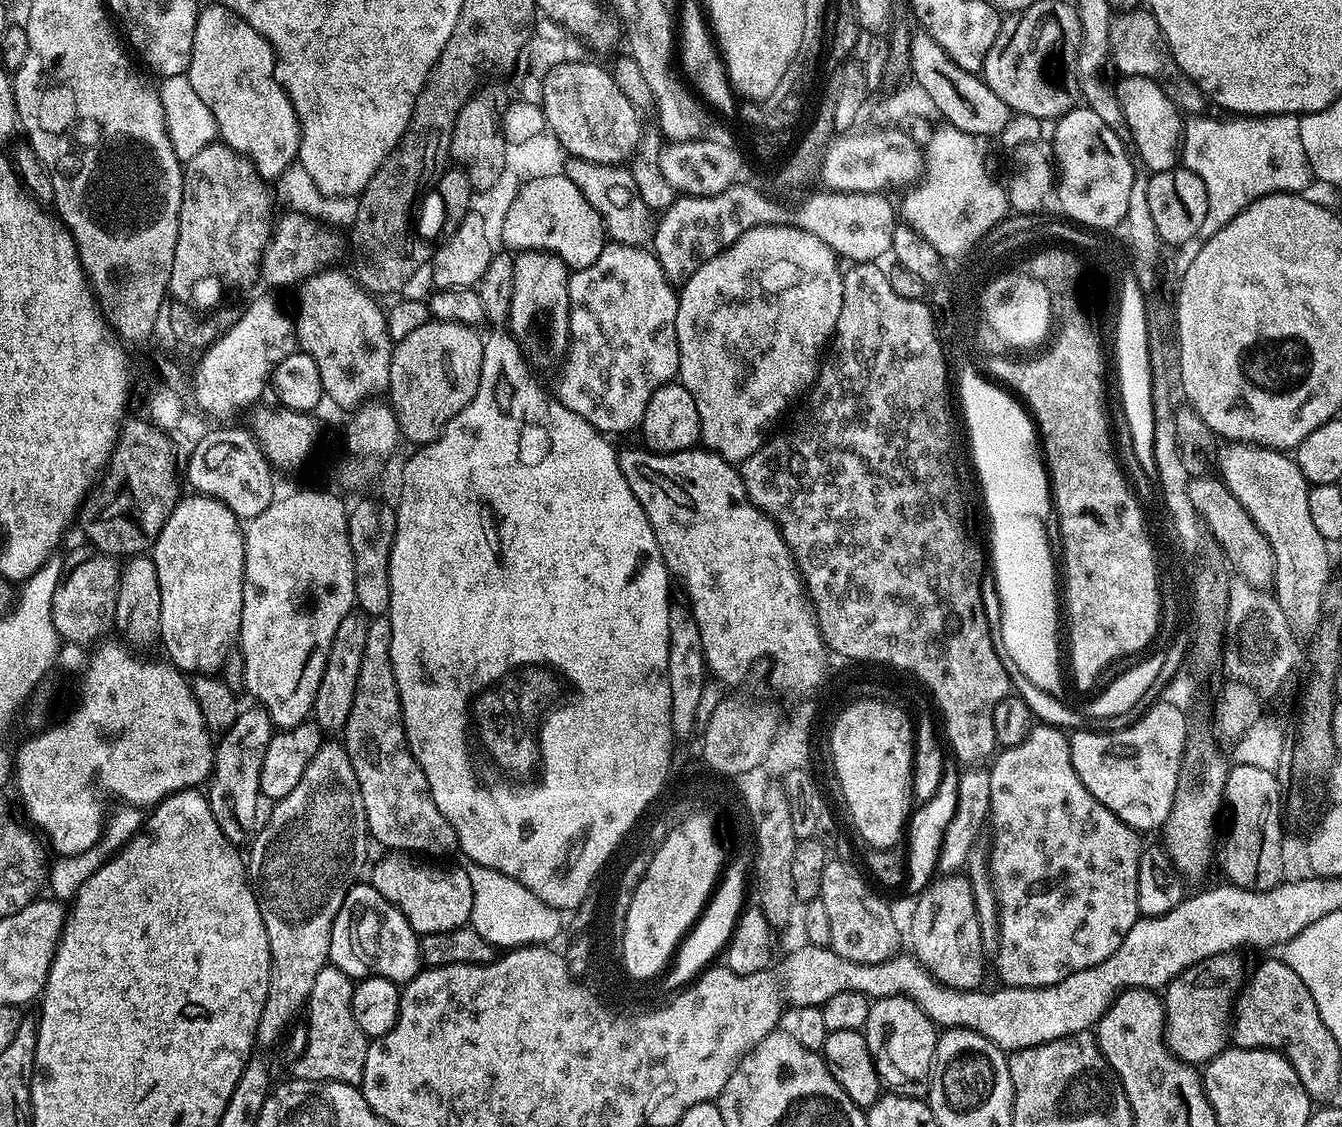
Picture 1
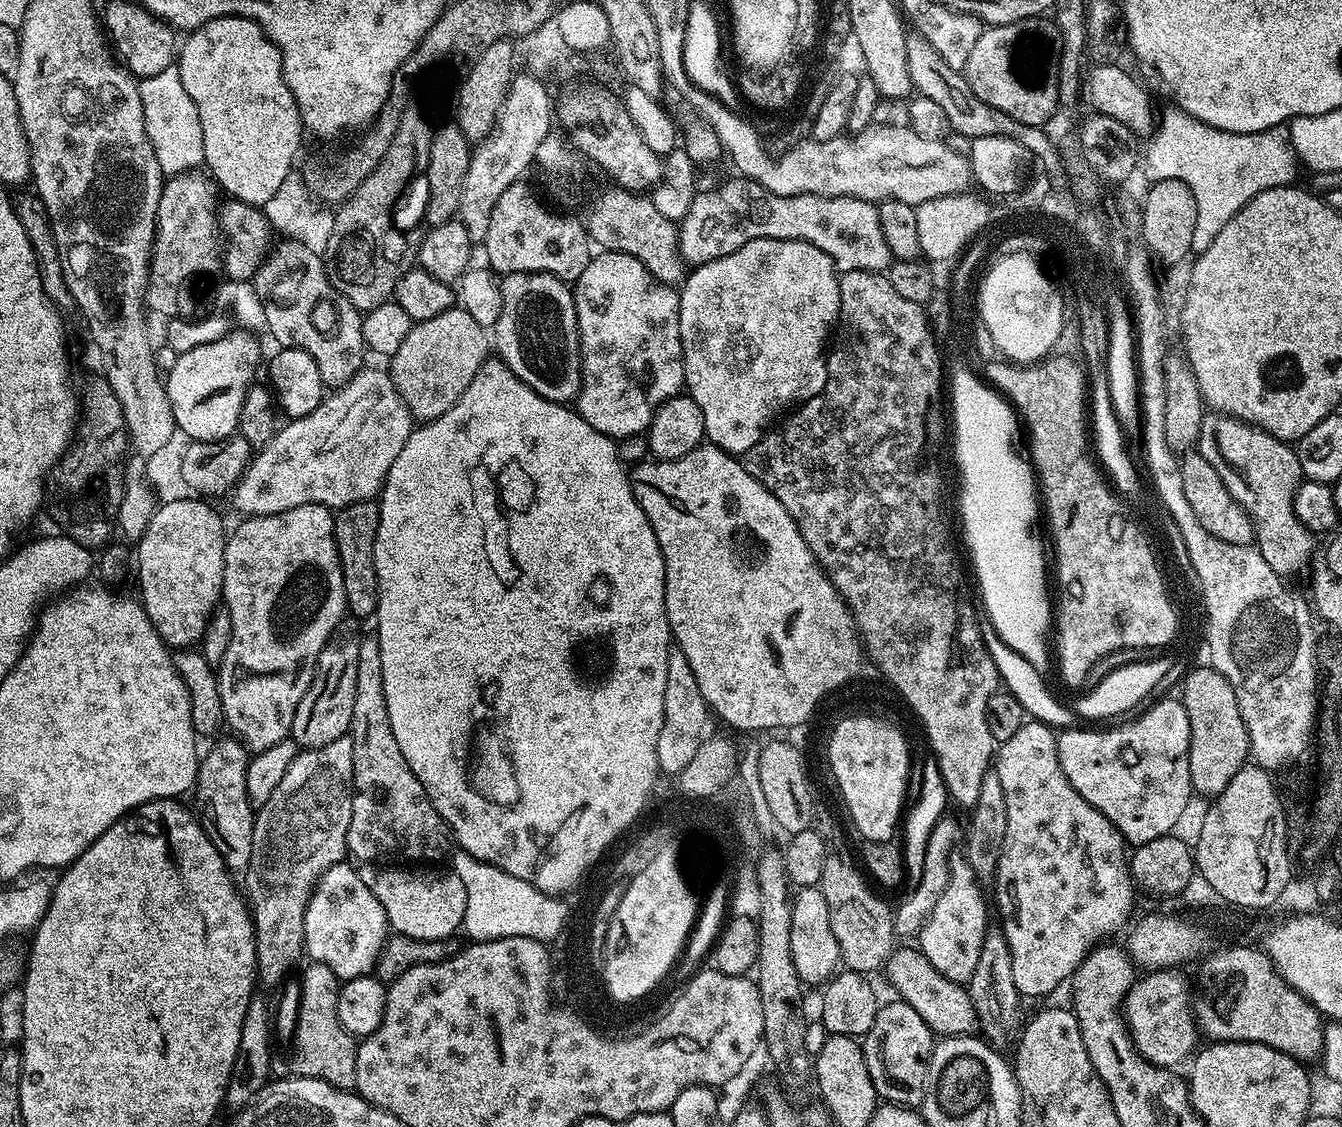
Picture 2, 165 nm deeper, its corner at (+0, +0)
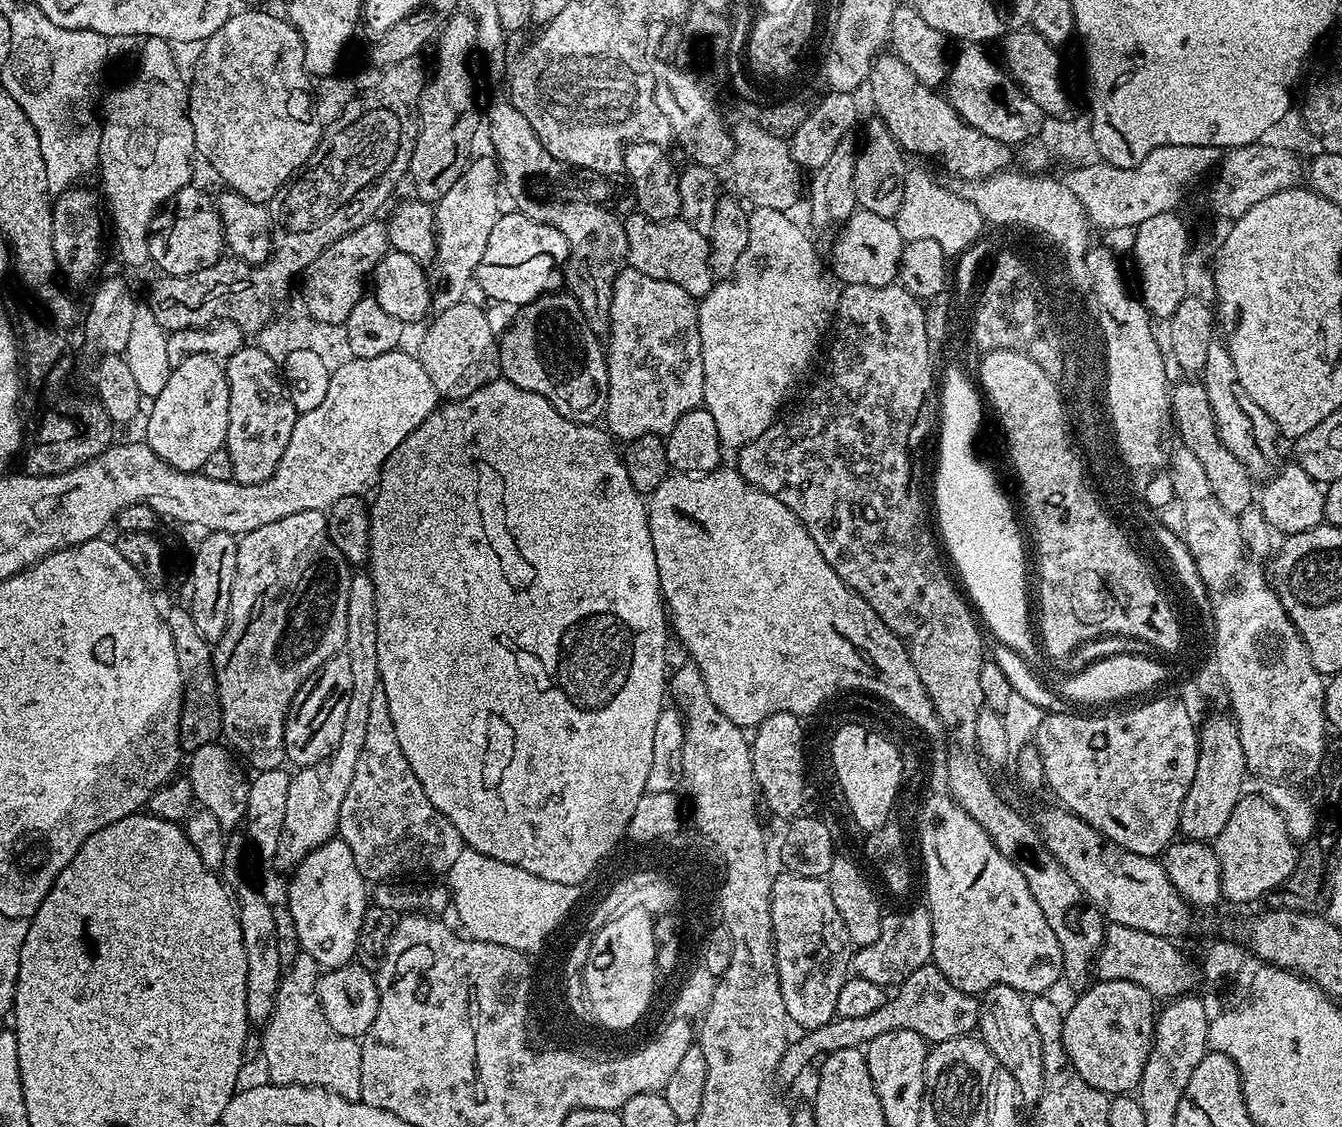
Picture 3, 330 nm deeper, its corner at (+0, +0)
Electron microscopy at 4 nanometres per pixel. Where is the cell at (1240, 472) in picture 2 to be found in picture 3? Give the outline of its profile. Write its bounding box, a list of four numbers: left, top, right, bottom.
[1202,338,1277,478]

